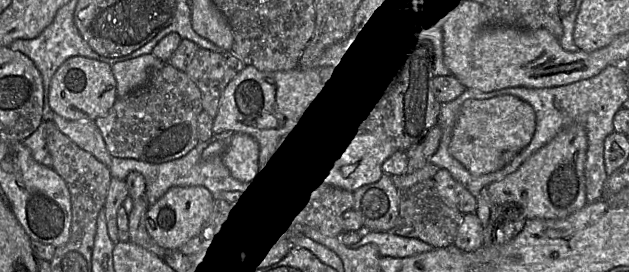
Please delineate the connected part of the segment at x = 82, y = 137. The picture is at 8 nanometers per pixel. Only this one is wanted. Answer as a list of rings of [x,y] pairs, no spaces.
[[[55,113],[53,122],[63,134],[81,149],[91,153],[107,167],[110,167],[112,156],[107,150],[95,121],[72,121]]]

